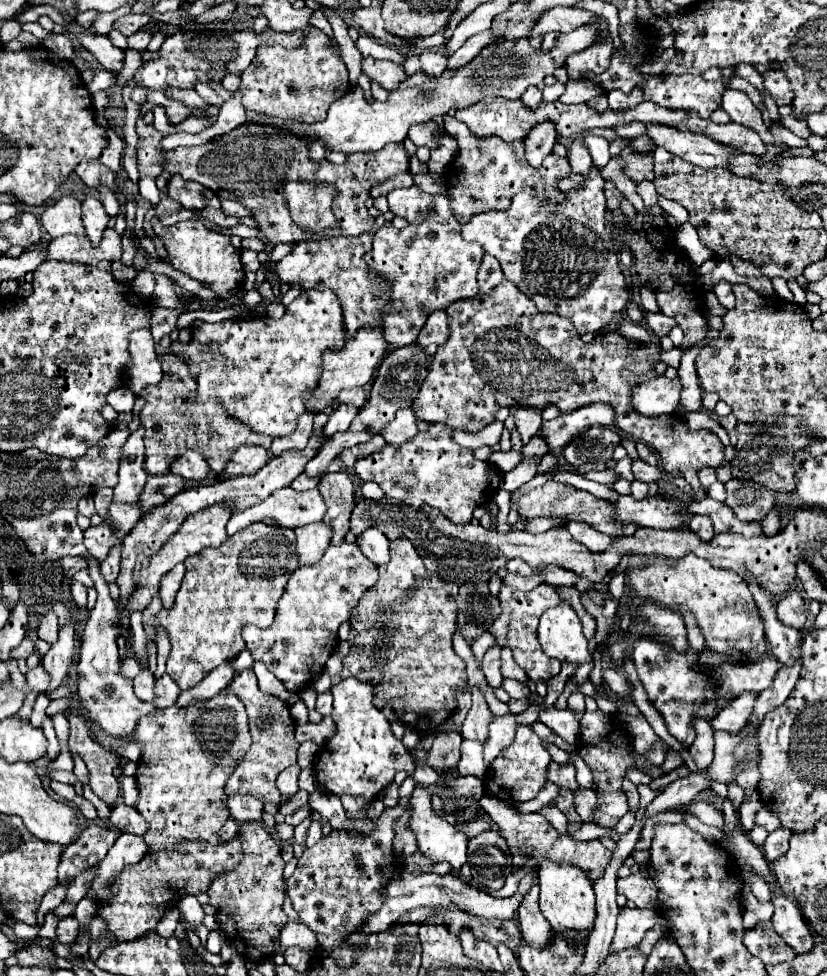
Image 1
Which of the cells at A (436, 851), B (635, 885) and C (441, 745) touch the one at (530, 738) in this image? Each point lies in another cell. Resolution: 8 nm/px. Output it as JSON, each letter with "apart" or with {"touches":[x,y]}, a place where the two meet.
{"A":"apart","B":"apart","C":"apart"}

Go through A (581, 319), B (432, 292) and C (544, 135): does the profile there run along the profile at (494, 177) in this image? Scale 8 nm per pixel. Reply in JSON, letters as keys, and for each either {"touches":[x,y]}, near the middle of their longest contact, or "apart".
{"A":{"touches":[511,200]},"B":{"touches":[452,209]},"C":{"touches":[527,158]}}

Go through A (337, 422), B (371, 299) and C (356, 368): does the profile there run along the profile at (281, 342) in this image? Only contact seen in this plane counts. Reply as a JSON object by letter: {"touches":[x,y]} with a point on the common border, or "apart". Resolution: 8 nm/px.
{"A":"apart","B":{"touches":[338,302]},"C":{"touches":[321,372]}}

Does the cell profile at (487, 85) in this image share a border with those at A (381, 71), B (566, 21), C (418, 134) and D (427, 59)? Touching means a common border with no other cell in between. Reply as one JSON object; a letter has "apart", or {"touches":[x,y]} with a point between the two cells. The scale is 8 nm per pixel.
{"A":{"touches":[399,84]},"B":{"touches":[574,29]},"C":{"touches":[418,124]},"D":{"touches":[433,76]}}

